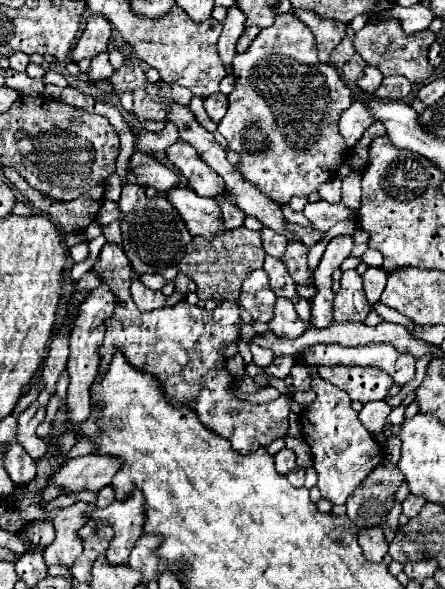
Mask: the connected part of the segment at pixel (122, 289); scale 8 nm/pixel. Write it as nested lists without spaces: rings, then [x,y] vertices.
[[[105,244],[99,252],[99,260],[93,266],[93,272],[99,274],[101,282],[109,286],[115,294],[113,316],[105,322],[105,340],[99,348],[99,370],[103,374],[109,366],[109,360],[115,352],[121,352],[127,362],[151,376],[155,376],[173,406],[191,408],[199,422],[221,438],[229,440],[233,450],[239,454],[255,452],[257,448],[267,448],[273,440],[287,434],[289,418],[289,396],[279,396],[267,404],[249,404],[237,400],[229,386],[233,376],[225,370],[226,359],[221,350],[223,346],[237,342],[239,334],[239,304],[237,302],[219,302],[213,312],[197,308],[179,300],[171,308],[159,308],[153,312],[141,312],[131,298],[131,264],[123,250],[117,244]]]

